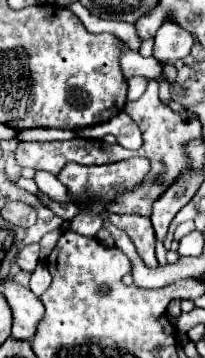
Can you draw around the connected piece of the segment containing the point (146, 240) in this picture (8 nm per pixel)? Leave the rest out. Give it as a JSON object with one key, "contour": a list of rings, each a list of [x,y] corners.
{"contour":[[[110,214],[112,224],[116,224],[120,230],[124,230],[130,240],[134,242],[136,250],[140,252],[140,256],[144,258],[144,262],[148,266],[158,266],[156,256],[154,256],[154,228],[150,218],[142,218],[142,216],[120,216],[120,214]]]}

